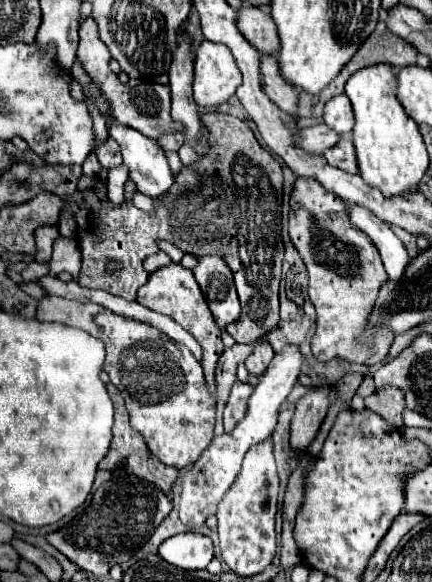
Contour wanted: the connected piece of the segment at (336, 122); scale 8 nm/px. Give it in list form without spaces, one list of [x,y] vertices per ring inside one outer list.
[[[339,95],[335,99],[329,99],[325,105],[325,115],[323,115],[325,123],[335,129],[339,135],[351,135],[355,119],[353,119],[353,109],[351,109],[351,101],[347,95]]]

